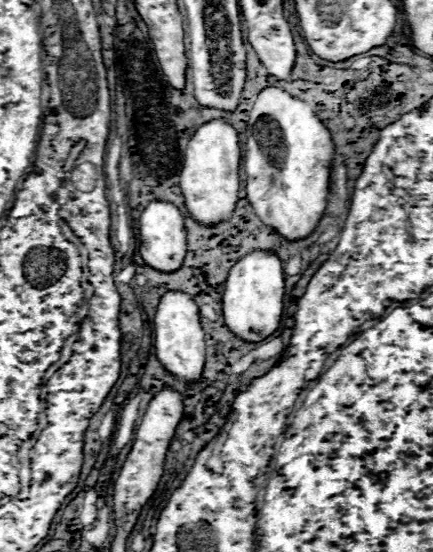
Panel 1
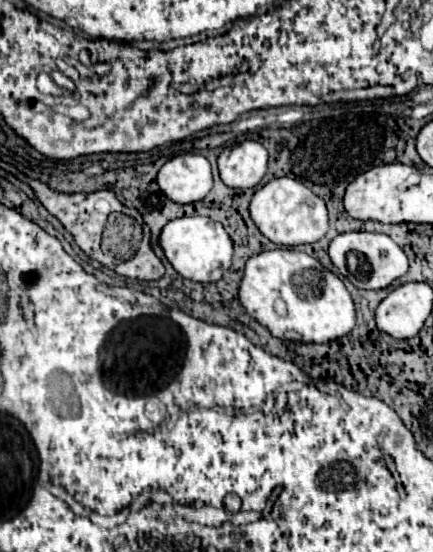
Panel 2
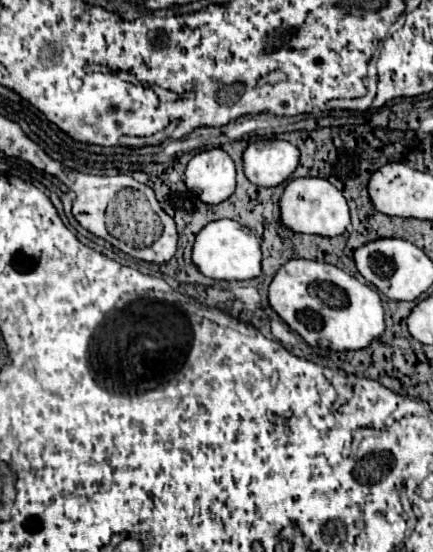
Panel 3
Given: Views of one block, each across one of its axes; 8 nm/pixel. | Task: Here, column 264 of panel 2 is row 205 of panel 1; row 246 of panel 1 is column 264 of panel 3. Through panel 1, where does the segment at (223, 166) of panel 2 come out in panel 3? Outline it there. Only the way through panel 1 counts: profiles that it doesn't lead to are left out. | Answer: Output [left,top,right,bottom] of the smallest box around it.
[244,140,300,186]

